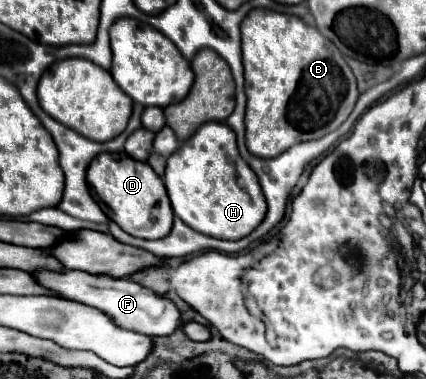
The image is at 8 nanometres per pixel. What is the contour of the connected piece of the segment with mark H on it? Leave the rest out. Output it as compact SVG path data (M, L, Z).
M224 122L202 124L198 132L178 148L178 154L168 158L164 184L174 214L190 228L212 238L240 240L266 216L266 200L262 198L256 174L238 154L236 134Z

